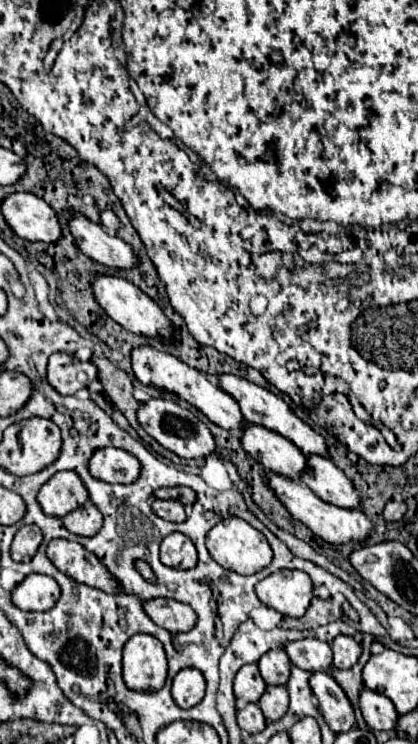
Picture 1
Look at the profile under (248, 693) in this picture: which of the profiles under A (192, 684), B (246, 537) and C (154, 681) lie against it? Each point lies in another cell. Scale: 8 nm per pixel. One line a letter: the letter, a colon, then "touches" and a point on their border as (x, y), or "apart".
A: apart
B: apart
C: apart

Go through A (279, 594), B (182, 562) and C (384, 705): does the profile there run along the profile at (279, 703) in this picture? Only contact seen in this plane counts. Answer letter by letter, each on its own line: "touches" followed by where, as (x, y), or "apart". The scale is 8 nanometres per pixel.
A: apart
B: apart
C: apart

